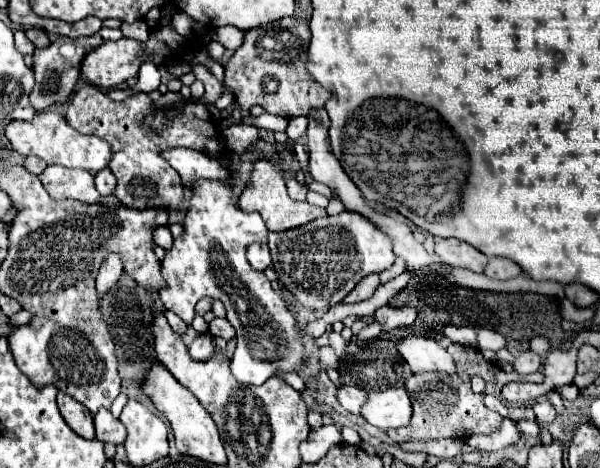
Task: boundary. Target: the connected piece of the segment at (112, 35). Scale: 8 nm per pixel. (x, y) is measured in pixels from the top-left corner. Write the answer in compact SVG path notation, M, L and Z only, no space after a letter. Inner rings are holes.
M103 27L99 33L91 35L91 37L81 37L81 39L69 39L69 37L59 37L55 43L51 43L45 49L35 49L35 57L33 57L33 71L35 71L35 87L29 95L31 105L35 107L35 111L43 111L45 107L53 105L53 103L61 103L65 101L71 93L73 87L79 79L79 71L81 71L81 63L85 59L87 53L91 53L95 47L99 47L105 41L119 41L123 37L123 33L119 29L107 29Z

